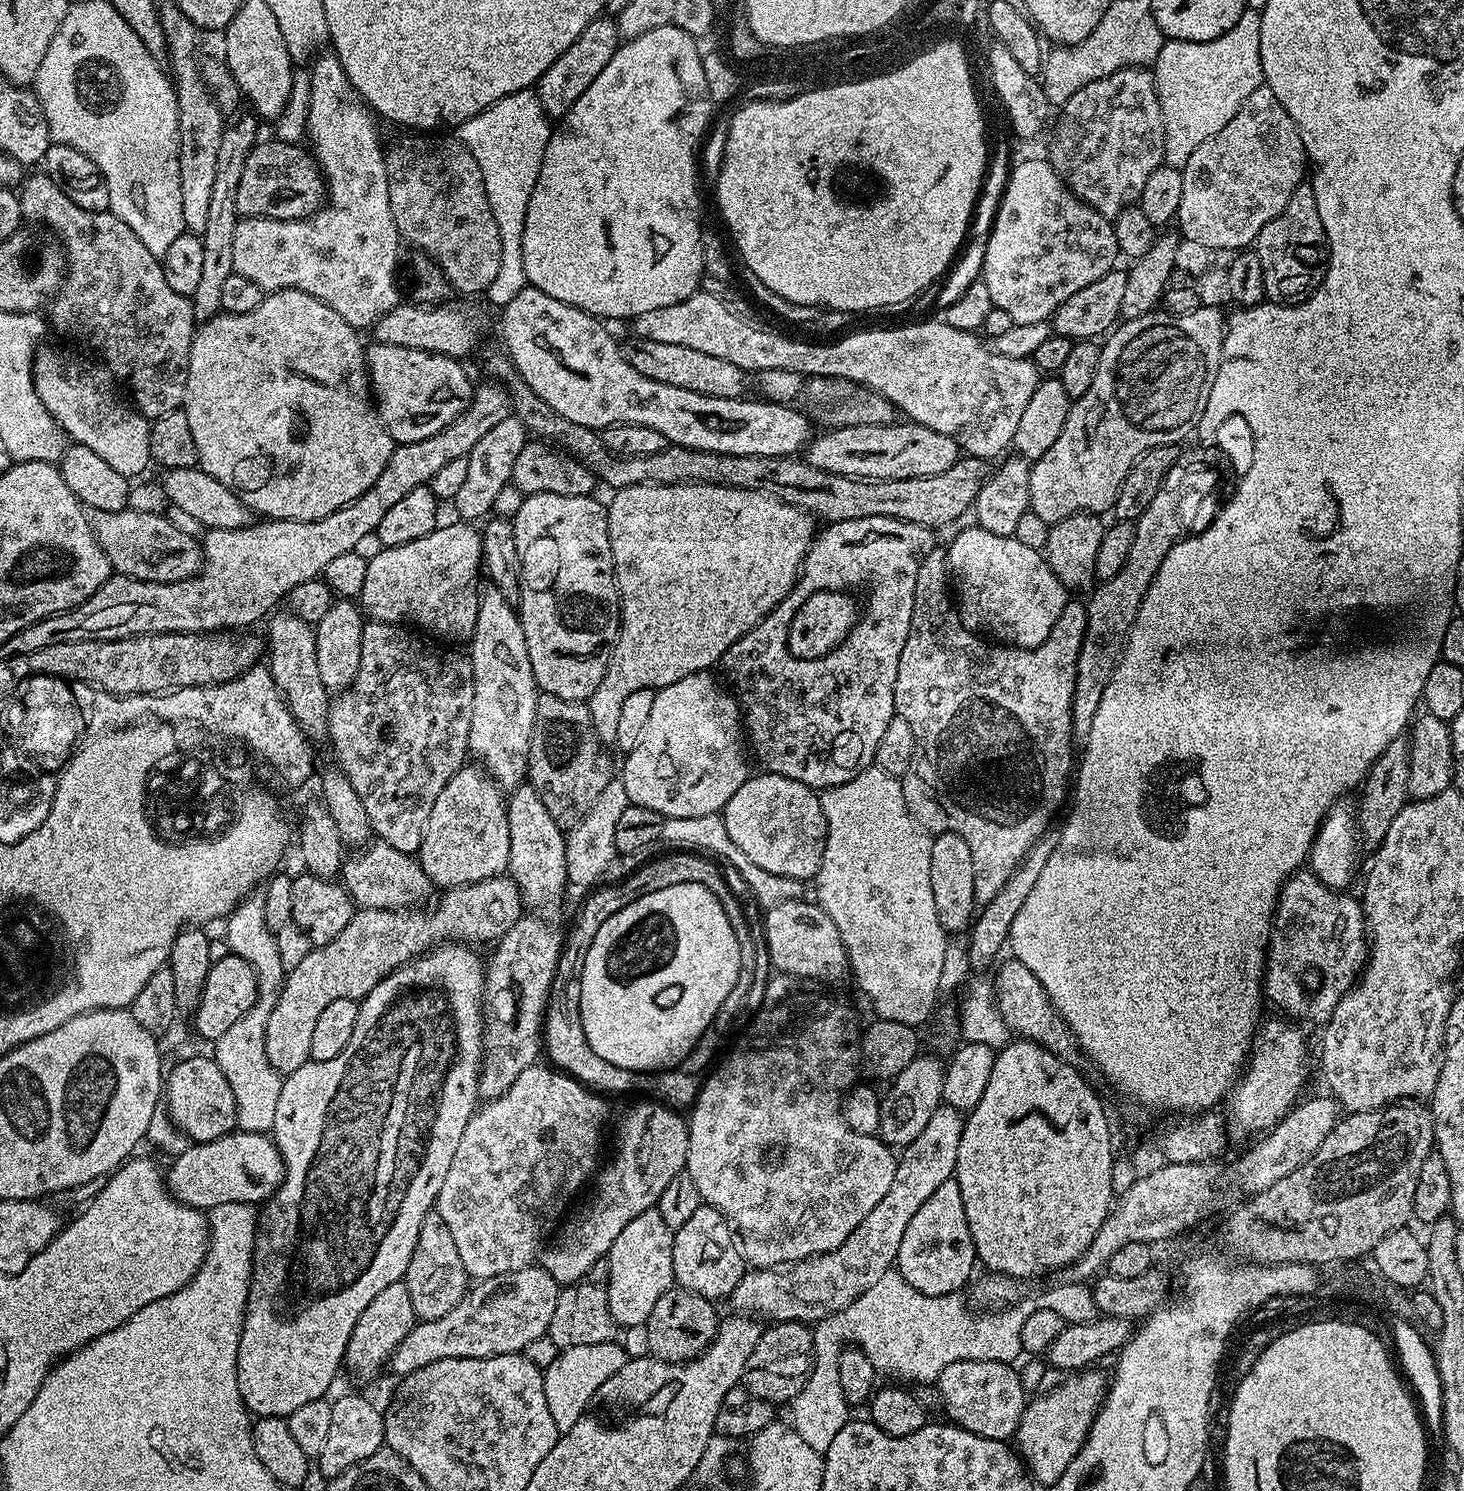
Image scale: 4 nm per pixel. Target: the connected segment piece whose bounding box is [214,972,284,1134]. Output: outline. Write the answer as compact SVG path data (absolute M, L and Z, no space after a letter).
M272 972L269 976L261 975L256 982L257 997L254 1006L226 1030L220 1039L215 1041L214 1058L226 1074L226 1082L230 1082L230 1091L234 1093L236 1107L236 1128L241 1132L271 1133L274 1126L274 1114L278 1111L278 1094L284 1081L278 1070L270 1066L270 1058L266 1058L266 1021L270 1018L270 1010L274 1010L276 993L282 990L284 981L281 973Z

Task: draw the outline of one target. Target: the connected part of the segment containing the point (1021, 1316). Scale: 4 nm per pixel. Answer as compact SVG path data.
M893 1270L882 1274L870 1290L866 1290L850 1306L846 1306L841 1312L819 1321L812 1328L814 1338L814 1354L816 1360L812 1363L812 1373L802 1386L802 1390L790 1401L792 1408L792 1420L790 1427L802 1438L802 1442L814 1446L821 1454L834 1442L834 1434L842 1430L842 1426L850 1419L850 1405L845 1402L842 1394L842 1386L838 1386L838 1360L840 1353L845 1351L846 1346L861 1348L874 1362L877 1373L888 1376L897 1376L897 1381L913 1380L916 1384L931 1385L950 1366L950 1362L966 1361L990 1361L1002 1362L1003 1364L1015 1363L1016 1358L1023 1355L1021 1333L1023 1325L1031 1314L1036 1310L1053 1309L1057 1316L1060 1316L1065 1325L1082 1325L1083 1322L1092 1322L1099 1319L1097 1303L1094 1302L1092 1287L1089 1283L1057 1283L1058 1286L1046 1290L1034 1298L1021 1297L1010 1305L1001 1307L999 1310L992 1310L990 1314L976 1314L972 1308L963 1300L960 1292L951 1292L945 1296L931 1296L922 1294L910 1286L901 1278L899 1271Z

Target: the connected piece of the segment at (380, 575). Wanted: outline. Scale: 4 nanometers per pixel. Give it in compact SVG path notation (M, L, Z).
M455 523L445 528L444 525L438 526L426 534L426 538L406 542L406 546L381 547L380 552L368 556L366 583L358 598L365 617L401 626L416 623L417 629L425 628L420 630L433 632L444 642L471 641L478 606L475 602L464 604L464 595L477 591L476 579L482 576L483 552L480 532L472 529L475 527L471 523Z

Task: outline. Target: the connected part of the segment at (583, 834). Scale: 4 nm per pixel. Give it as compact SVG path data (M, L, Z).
M614 790L603 791L598 794L597 801L587 812L582 822L565 833L565 854L567 889L564 891L562 899L562 909L568 918L575 917L580 912L581 905L587 893L592 890L602 879L602 874L618 858L616 847L614 846L614 830L617 829L617 822L622 818L622 813L631 804L626 791Z

